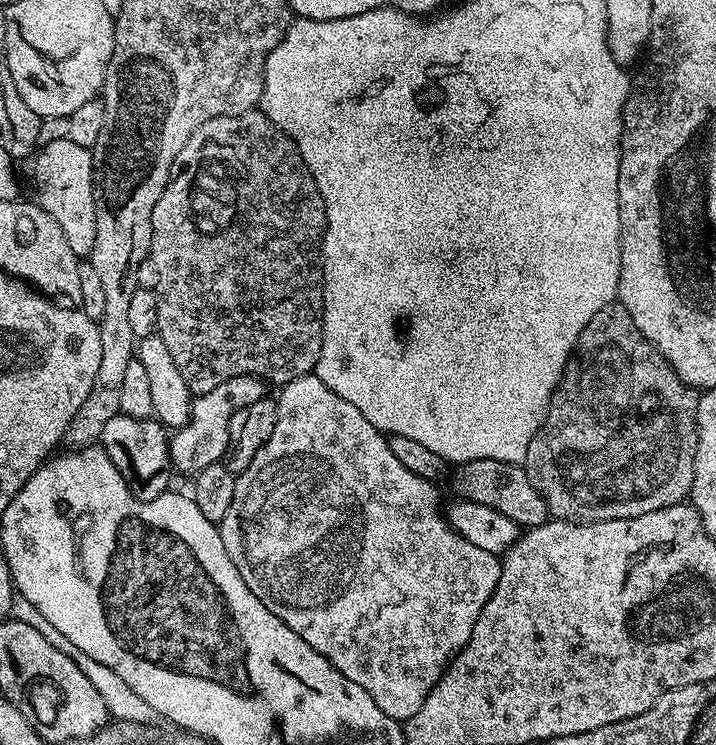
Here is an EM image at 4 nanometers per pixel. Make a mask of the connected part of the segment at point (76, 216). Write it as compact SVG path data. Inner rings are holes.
M67 138L52 140L35 153L36 165L32 176L36 179L36 196L40 207L58 222L70 250L81 258L91 257L96 233L96 203L94 202L94 182L92 181L92 153L87 148L70 142Z

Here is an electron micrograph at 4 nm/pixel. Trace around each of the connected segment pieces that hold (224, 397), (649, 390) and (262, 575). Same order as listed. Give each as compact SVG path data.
M239 376L226 378L222 386L214 386L206 394L196 396L192 402L190 418L182 427L171 433L168 441L168 456L172 460L172 468L177 473L195 474L206 470L206 466L221 463L224 453L228 451L228 427L230 418L238 414L250 402L265 399L266 384L259 376Z
M618 302L602 306L602 310L598 310L598 314L594 314L594 318L590 318L590 322L586 322L586 330L582 330L576 348L572 351L572 357L569 358L568 365L564 367L564 377L560 379L560 384L552 394L546 418L538 430L538 434L534 434L522 465L528 472L530 482L534 482L538 494L542 494L548 507L549 517L575 524L593 524L603 520L638 518L638 514L646 514L650 510L662 510L666 506L685 503L689 499L694 482L696 411L699 401L700 396L697 389L684 384L682 378L678 378L674 366L670 366L670 362L666 362L662 353L640 333L638 326L634 326L634 318L630 318L626 306L622 306Z
M309 374L302 378L294 378L289 384L283 385L279 392L280 396L278 395L276 400L278 422L274 426L274 434L270 434L270 438L266 438L262 450L258 450L258 454L254 454L254 462L250 462L248 469L236 476L234 502L230 502L230 510L226 510L226 518L222 518L218 525L222 546L226 546L226 554L230 554L230 562L234 562L234 566L238 566L238 574L242 574L242 582L246 582L246 586L250 586L250 590L254 590L254 594L260 599L262 606L266 606L266 610L270 610L270 614L282 618L282 622L286 622L286 626L290 626L290 630L294 630L294 634L298 634L298 638L302 638L311 648L318 650L318 654L327 658L343 676L350 678L350 682L358 682L358 686L362 686L362 690L366 690L366 694L370 694L370 698L374 698L374 702L378 706L378 710L382 710L382 714L403 722L414 714L418 714L422 702L426 702L430 690L439 682L440 676L448 667L452 657L468 644L470 634L474 630L474 622L478 618L478 614L482 614L482 606L486 606L490 594L494 594L494 588L498 586L501 557L490 554L490 550L481 550L479 546L474 546L466 538L462 538L462 534L454 531L448 525L445 513L442 511L442 504L440 508L440 492L436 489L437 485L426 478L418 478L418 474L406 470L406 466L402 466L402 462L398 462L394 450L390 450L388 436L379 432L368 421L366 414L362 414L362 410L358 410L358 406L346 402L346 398L338 398L338 394L334 394L334 390L330 390L330 386L326 386L326 382L322 382L314 374Z

